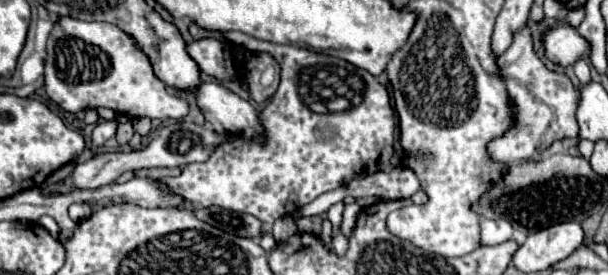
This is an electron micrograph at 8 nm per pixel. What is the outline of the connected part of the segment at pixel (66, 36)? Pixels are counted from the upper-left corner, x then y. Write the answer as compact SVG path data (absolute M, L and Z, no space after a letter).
M61 17L55 23L47 41L45 89L49 99L69 113L97 107L107 107L133 119L183 119L189 113L187 101L171 95L167 85L153 75L149 59L137 49L133 37L103 21Z

